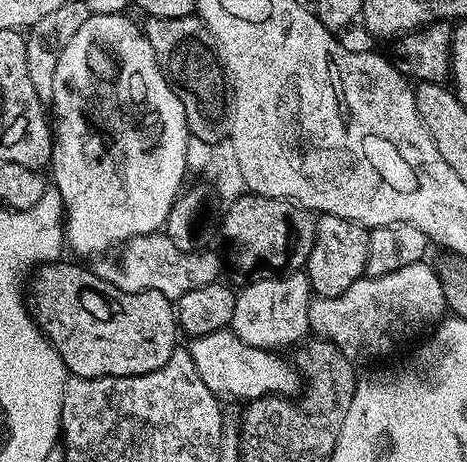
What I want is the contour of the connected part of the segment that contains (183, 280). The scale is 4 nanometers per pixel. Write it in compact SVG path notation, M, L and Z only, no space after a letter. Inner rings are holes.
M161 232L133 237L121 246L122 258L118 262L102 259L93 266L94 274L112 282L120 291L139 293L140 291L160 291L160 295L177 299L196 287L211 285L219 280L222 265L214 253L187 251L176 247Z

